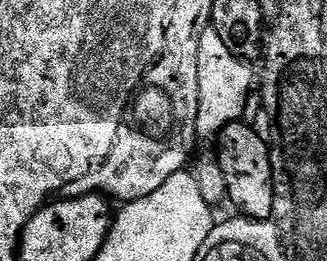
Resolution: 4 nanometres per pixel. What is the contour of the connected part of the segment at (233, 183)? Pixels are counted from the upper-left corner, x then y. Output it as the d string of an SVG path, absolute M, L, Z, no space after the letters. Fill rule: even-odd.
M243 121L230 124L218 136L218 153L222 172L226 172L228 198L237 205L239 213L245 218L268 220L274 208L274 188L272 187L272 165L268 155L268 142L244 126Z

